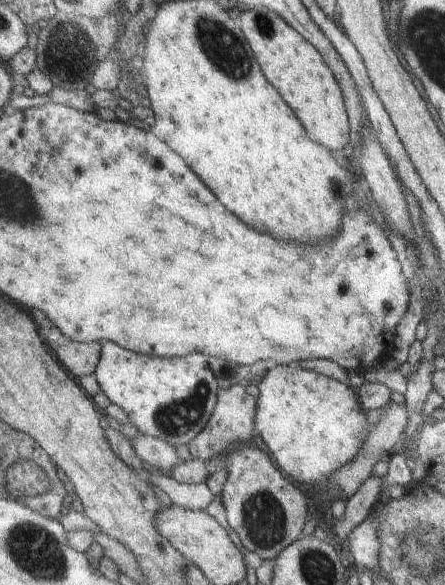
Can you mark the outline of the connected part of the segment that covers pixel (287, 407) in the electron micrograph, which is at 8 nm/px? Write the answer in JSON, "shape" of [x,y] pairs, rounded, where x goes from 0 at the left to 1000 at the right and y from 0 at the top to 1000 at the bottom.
{"shape":[[[620,624],[616,632],[600,636],[573,665],[578,682],[578,706],[573,711],[575,735],[587,744],[593,757],[618,779],[618,790],[629,803],[652,817],[663,817],[674,827],[712,831],[735,821],[735,814],[757,803],[762,797],[789,790],[807,759],[820,749],[825,721],[816,715],[800,674],[780,660],[733,646],[717,636],[663,626]]]}

